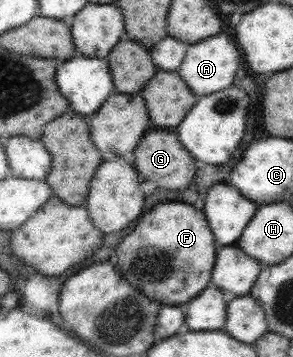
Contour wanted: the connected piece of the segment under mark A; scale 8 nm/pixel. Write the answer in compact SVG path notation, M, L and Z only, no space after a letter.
M216 34L188 45L176 73L193 93L193 96L199 98L225 90L234 84L235 70L239 70L241 62L239 52L237 52L235 44L231 42L231 38L227 38L225 34Z

